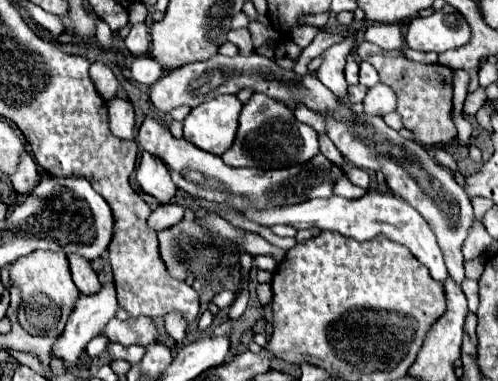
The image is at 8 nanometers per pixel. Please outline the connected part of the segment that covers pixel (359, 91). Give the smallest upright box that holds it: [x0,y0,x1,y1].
[348,84,368,104]

